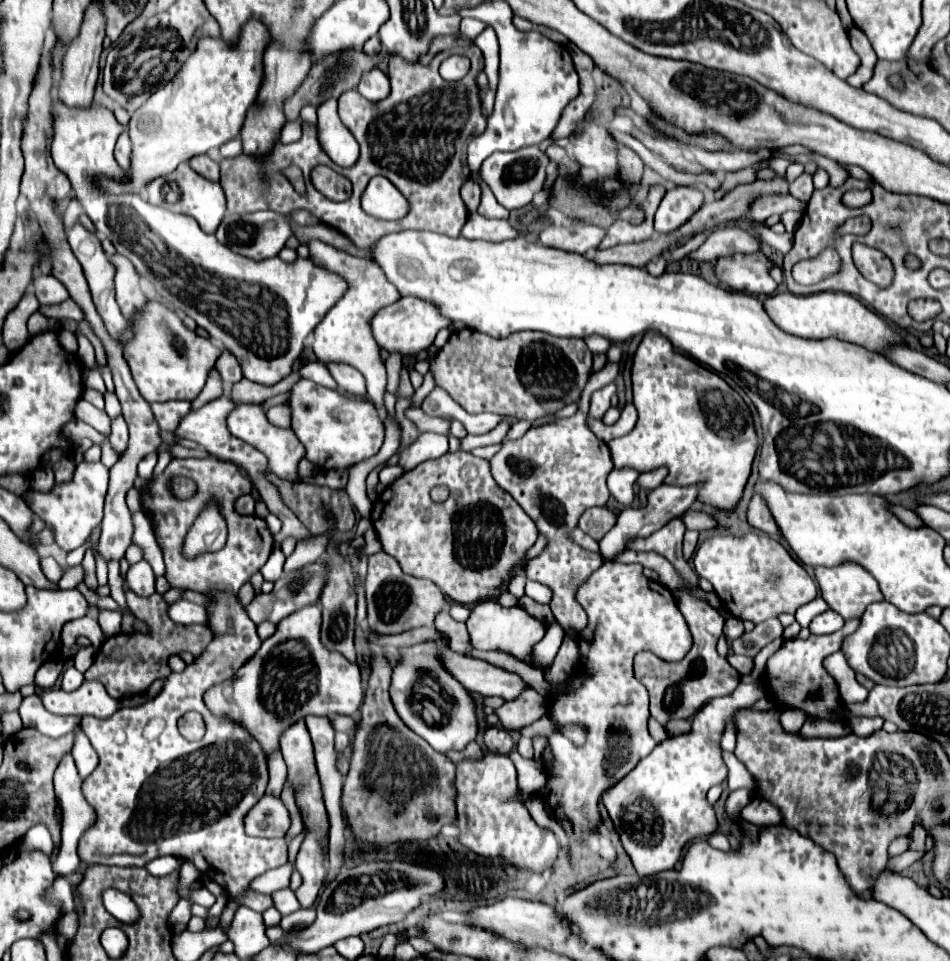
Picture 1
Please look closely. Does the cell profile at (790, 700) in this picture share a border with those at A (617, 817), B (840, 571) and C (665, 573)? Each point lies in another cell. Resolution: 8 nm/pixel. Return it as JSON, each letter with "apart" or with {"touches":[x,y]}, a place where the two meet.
{"A":{"touches":[764,687]},"B":{"touches":[852,618]},"C":"apart"}

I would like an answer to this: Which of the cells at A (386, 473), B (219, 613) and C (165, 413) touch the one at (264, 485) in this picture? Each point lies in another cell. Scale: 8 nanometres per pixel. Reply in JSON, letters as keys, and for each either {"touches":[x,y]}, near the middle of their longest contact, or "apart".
{"A":"apart","B":{"touches":[224,459]},"C":{"touches":[180,421]}}

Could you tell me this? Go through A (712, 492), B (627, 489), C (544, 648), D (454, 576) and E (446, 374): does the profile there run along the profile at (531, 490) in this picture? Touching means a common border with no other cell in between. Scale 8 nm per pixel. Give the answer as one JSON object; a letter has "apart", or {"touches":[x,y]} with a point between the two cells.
{"A":{"touches":[610,455]},"B":{"touches":[606,481]},"C":{"touches":[561,627]},"D":{"touches":[513,498]},"E":{"touches":[583,388]}}

